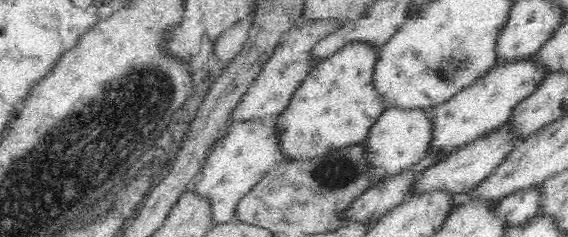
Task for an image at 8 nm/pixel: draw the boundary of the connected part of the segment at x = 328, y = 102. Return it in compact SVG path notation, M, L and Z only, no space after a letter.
M363 42L346 44L344 48L334 52L330 58L316 63L307 77L298 85L285 109L272 121L277 134L277 148L283 154L284 162L314 160L320 154L340 150L346 146L362 143L373 122L386 108L381 104L373 89L372 73L376 58L374 47Z

